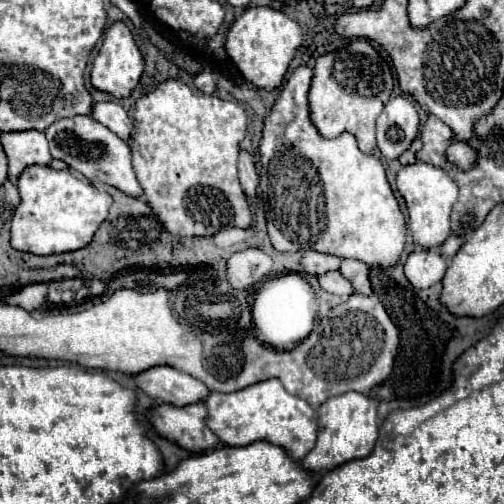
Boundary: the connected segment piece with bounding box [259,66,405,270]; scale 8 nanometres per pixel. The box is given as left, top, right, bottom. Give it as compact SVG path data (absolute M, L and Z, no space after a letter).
M299 66L287 80L281 96L275 100L271 112L265 116L261 154L261 202L267 214L267 228L271 244L279 252L317 250L339 258L353 258L367 266L389 270L399 262L405 248L405 216L385 178L385 170L375 156L363 154L357 148L353 134L345 132L333 140L321 138L313 122L309 122L307 94L311 86L311 68Z

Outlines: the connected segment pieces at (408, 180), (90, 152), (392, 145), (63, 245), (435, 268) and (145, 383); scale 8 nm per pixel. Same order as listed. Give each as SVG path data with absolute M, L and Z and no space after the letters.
M409 164L397 172L397 190L405 198L409 210L409 228L413 234L413 242L423 248L441 246L451 234L451 208L457 200L457 184L435 166L429 164Z
M73 116L73 118L61 118L53 122L45 136L49 140L51 156L57 160L63 160L73 170L85 174L91 182L103 182L109 186L119 188L123 194L139 198L143 196L143 188L139 186L135 172L131 168L131 150L129 144L123 142L117 134L113 134L109 128L93 120L91 116Z
M393 96L377 118L377 146L389 160L409 150L419 132L419 116L409 96Z
M27 166L17 178L21 204L11 220L11 246L31 254L61 254L85 248L99 224L107 218L111 196L99 192L93 184L81 182L69 172L53 170L51 166Z
M419 250L409 254L405 260L405 276L413 288L425 290L437 282L441 282L447 270L445 258L435 250Z
M153 366L135 374L133 378L137 388L157 402L187 406L193 402L203 402L209 396L209 390L203 382L171 366Z

